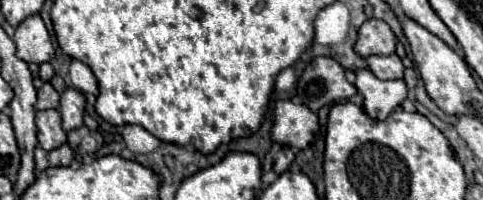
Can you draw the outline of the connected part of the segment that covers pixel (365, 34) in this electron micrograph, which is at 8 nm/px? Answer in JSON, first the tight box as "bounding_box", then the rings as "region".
{"bounding_box":[354,19,396,57],"region":[[[368,19],[358,29],[358,41],[354,51],[360,57],[370,55],[392,55],[396,49],[396,37],[382,19]]]}

